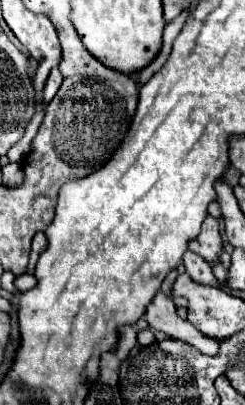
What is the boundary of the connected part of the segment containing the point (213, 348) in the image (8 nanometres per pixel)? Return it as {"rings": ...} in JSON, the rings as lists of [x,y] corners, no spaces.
{"rings":[[[161,291],[155,295],[153,303],[149,305],[145,319],[149,321],[149,327],[163,331],[173,339],[181,339],[205,355],[215,356],[219,352],[220,345],[215,339],[199,333],[187,319],[175,315],[173,299],[163,295]]]}

